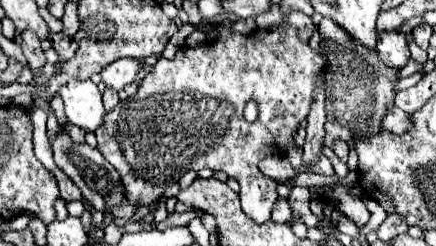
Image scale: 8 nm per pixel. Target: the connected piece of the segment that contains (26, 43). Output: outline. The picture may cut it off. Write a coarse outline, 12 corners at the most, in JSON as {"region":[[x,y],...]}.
{"region":[[31,30],[21,32],[21,50],[31,70],[45,64],[41,42]]}

